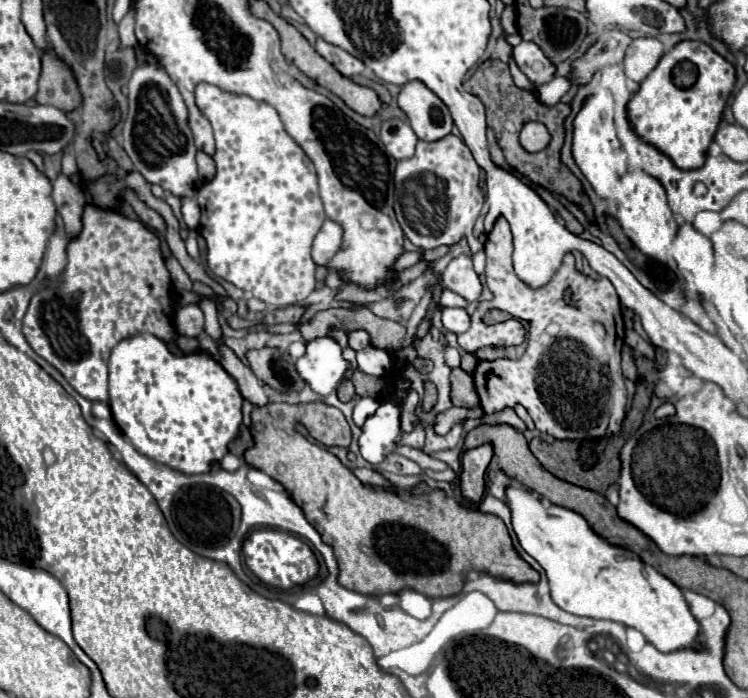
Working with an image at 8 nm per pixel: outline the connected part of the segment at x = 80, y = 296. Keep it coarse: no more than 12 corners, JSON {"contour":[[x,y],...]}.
{"contour":[[86,204],[22,332],[88,400],[112,348],[172,342],[172,280],[142,222]]}

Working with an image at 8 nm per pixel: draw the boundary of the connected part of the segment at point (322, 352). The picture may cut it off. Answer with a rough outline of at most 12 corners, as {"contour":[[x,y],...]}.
{"contour":[[324,336],[306,344],[296,368],[314,392],[326,396],[348,362]]}

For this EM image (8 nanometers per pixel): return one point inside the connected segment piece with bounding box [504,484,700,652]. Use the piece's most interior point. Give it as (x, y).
(588, 576)

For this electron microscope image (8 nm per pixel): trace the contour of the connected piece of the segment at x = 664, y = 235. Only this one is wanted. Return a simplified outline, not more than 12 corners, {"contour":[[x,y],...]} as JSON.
{"contour":[[620,178],[616,218],[632,244],[662,256],[678,232],[664,186]]}

